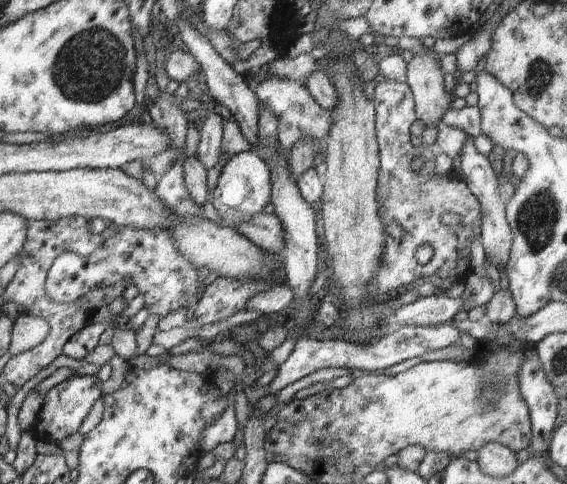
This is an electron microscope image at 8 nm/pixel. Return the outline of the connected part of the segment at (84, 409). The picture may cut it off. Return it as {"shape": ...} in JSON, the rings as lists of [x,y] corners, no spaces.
{"shape":[[[73,375],[69,379],[58,383],[43,395],[43,407],[41,407],[38,419],[30,431],[38,440],[51,443],[57,443],[67,435],[77,433],[83,419],[89,415],[95,401],[102,397],[101,386],[102,383],[97,376]]]}

